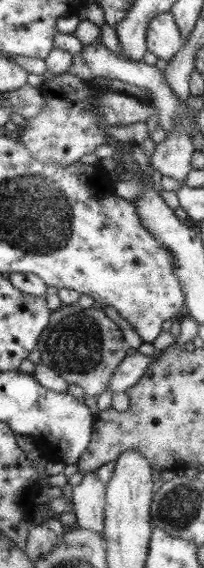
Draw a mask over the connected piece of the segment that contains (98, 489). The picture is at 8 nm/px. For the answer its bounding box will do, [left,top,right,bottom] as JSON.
[69,471,106,536]

